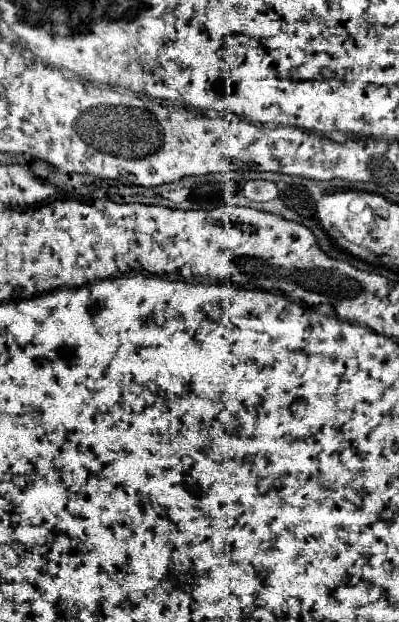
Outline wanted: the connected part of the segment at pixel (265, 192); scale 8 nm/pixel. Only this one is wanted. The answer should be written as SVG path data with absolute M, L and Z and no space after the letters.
M249 180L245 186L243 186L243 194L253 200L253 202L267 202L267 200L273 200L277 198L277 186L273 182L267 182L267 180Z

